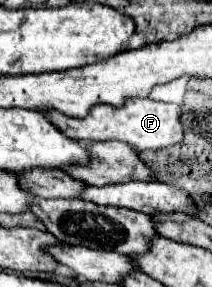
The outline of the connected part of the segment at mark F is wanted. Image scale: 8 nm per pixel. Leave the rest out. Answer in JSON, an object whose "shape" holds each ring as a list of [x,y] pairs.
{"shape":[[[128,98],[128,102],[120,108],[116,106],[92,106],[86,118],[68,118],[56,110],[44,112],[44,116],[68,138],[72,140],[120,140],[130,144],[134,150],[148,150],[148,148],[164,148],[180,142],[182,138],[182,122],[180,122],[180,106],[156,102],[152,98]]]}

